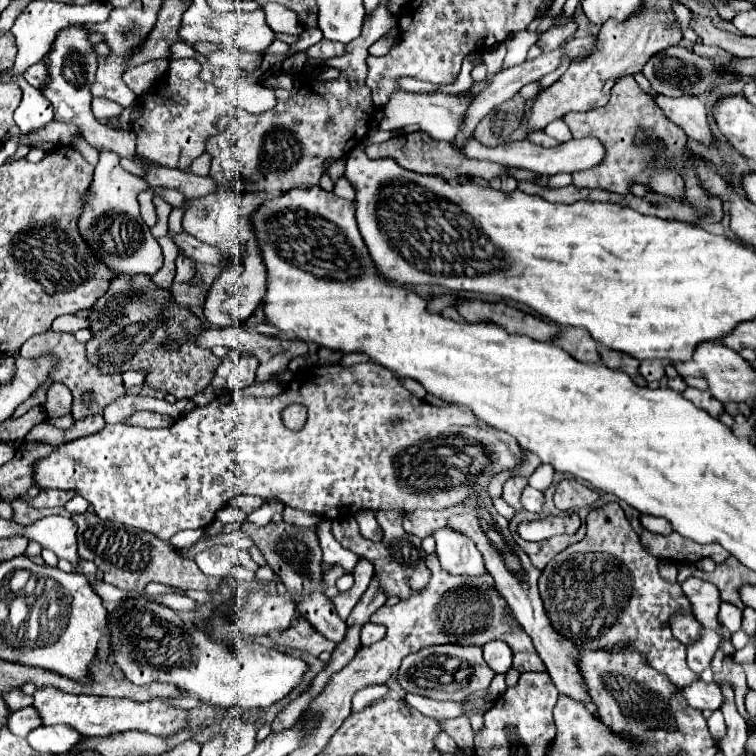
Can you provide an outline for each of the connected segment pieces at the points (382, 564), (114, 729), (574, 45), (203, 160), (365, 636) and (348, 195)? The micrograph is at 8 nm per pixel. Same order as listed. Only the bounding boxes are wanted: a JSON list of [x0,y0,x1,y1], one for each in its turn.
[[332,511,430,599],[32,685,186,737],[566,37,594,61],[190,153,210,175],[360,623,386,646],[334,175,354,199]]

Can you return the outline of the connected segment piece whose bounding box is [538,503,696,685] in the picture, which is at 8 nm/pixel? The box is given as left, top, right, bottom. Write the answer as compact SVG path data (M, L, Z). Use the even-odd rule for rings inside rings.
M618 503L592 509L586 525L586 537L560 551L538 579L538 591L552 627L584 649L640 653L648 667L666 675L674 685L692 683L696 675L686 665L686 647L674 639L670 629L672 615L692 613L680 585L670 585L660 577L658 559L640 543Z

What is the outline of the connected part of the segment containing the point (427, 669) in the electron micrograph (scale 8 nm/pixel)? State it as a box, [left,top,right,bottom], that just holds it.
[396,643,496,701]

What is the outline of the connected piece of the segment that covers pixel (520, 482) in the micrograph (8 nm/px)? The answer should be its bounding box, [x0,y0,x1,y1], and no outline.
[502,475,528,511]

